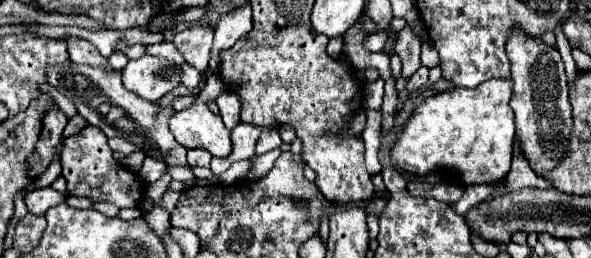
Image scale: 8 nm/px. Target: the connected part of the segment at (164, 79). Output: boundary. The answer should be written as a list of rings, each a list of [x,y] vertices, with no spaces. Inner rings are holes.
[[[141,56],[137,60],[129,60],[121,70],[123,86],[129,92],[145,100],[157,100],[175,86],[179,86],[179,66],[155,56]]]

